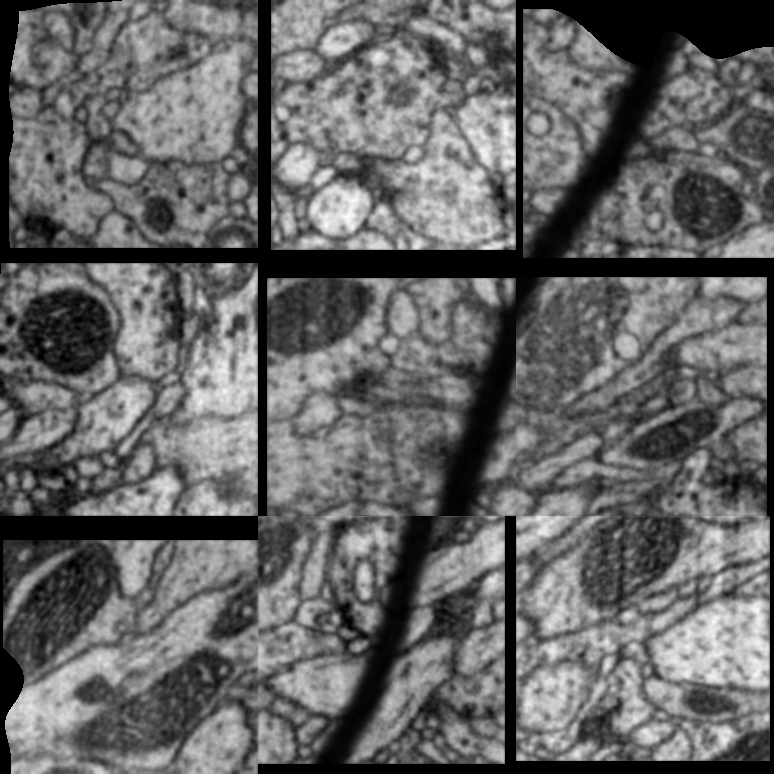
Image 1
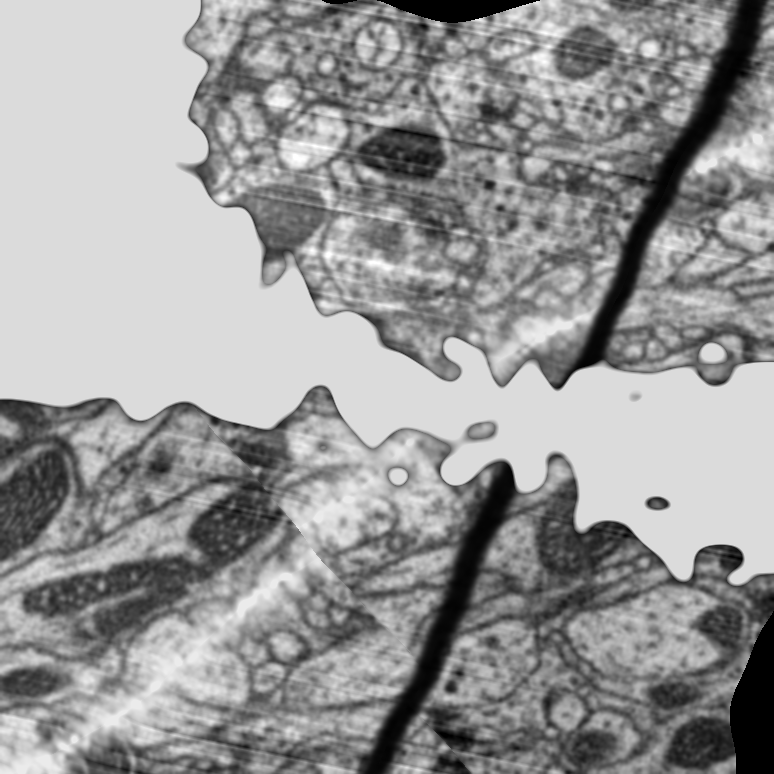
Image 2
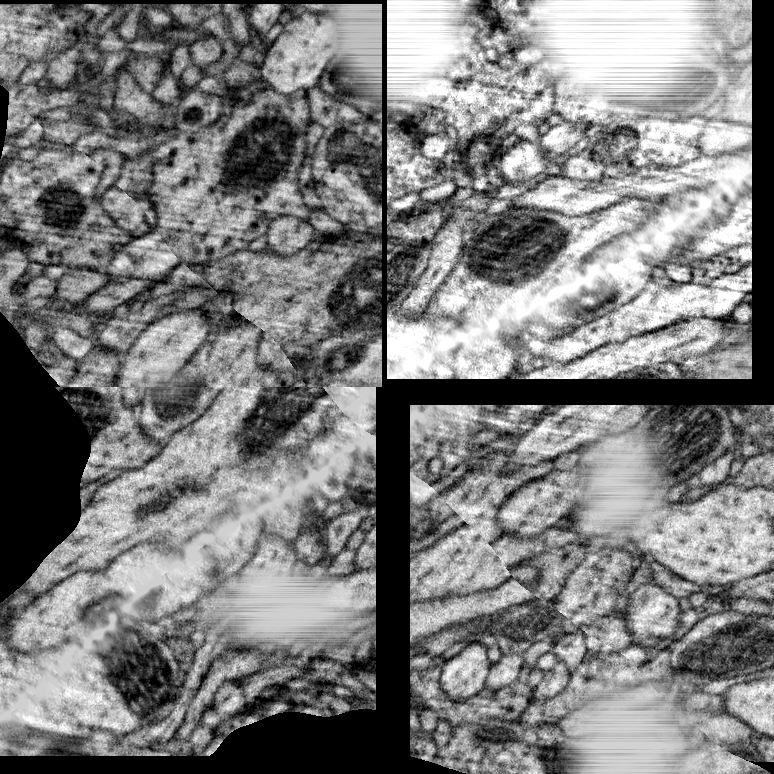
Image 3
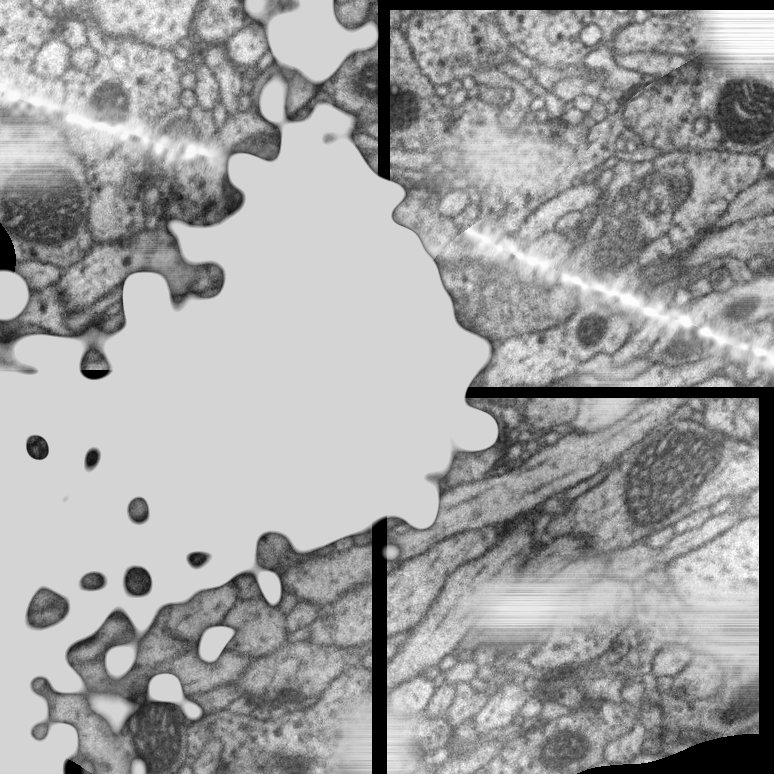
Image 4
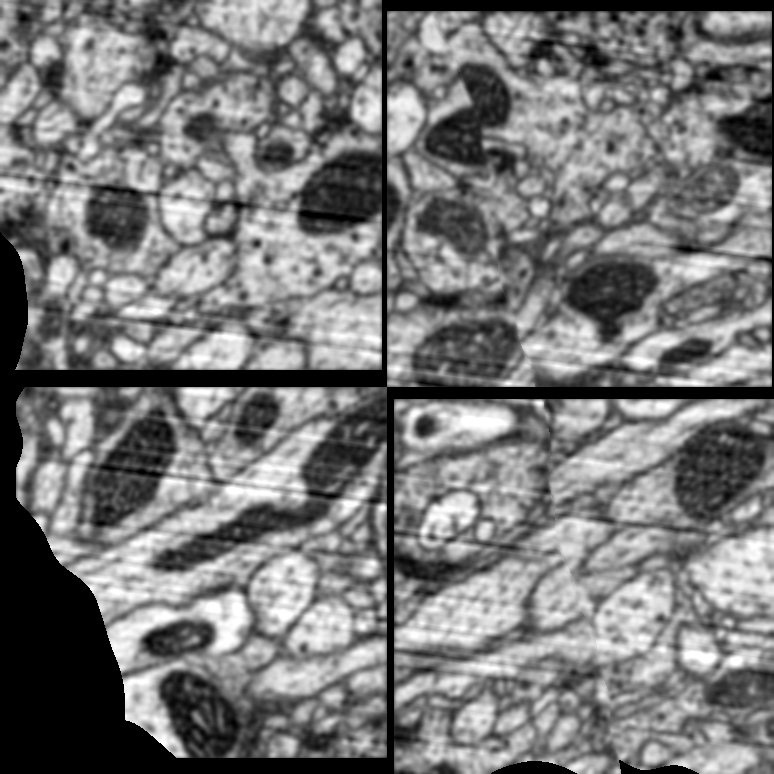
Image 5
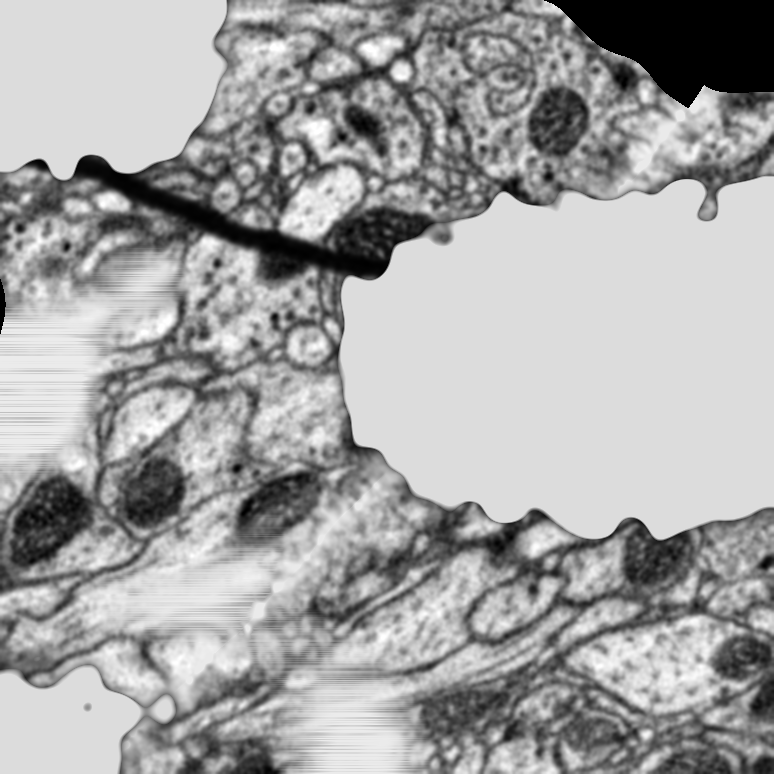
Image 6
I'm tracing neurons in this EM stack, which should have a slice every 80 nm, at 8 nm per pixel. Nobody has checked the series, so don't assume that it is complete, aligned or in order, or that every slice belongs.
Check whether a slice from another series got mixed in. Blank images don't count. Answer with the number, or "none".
none

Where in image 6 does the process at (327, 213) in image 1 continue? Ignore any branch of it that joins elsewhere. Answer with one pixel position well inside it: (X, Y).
(327, 197)

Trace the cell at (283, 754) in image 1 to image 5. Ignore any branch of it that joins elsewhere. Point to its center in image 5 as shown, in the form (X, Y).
(327, 627)

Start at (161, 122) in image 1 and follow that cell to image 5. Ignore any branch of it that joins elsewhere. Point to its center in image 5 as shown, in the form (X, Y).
(259, 0)

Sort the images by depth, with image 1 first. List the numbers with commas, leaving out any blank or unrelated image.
1, 4, 2, 5, 3, 6

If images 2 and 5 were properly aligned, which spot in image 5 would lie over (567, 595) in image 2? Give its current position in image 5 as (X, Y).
(697, 543)

